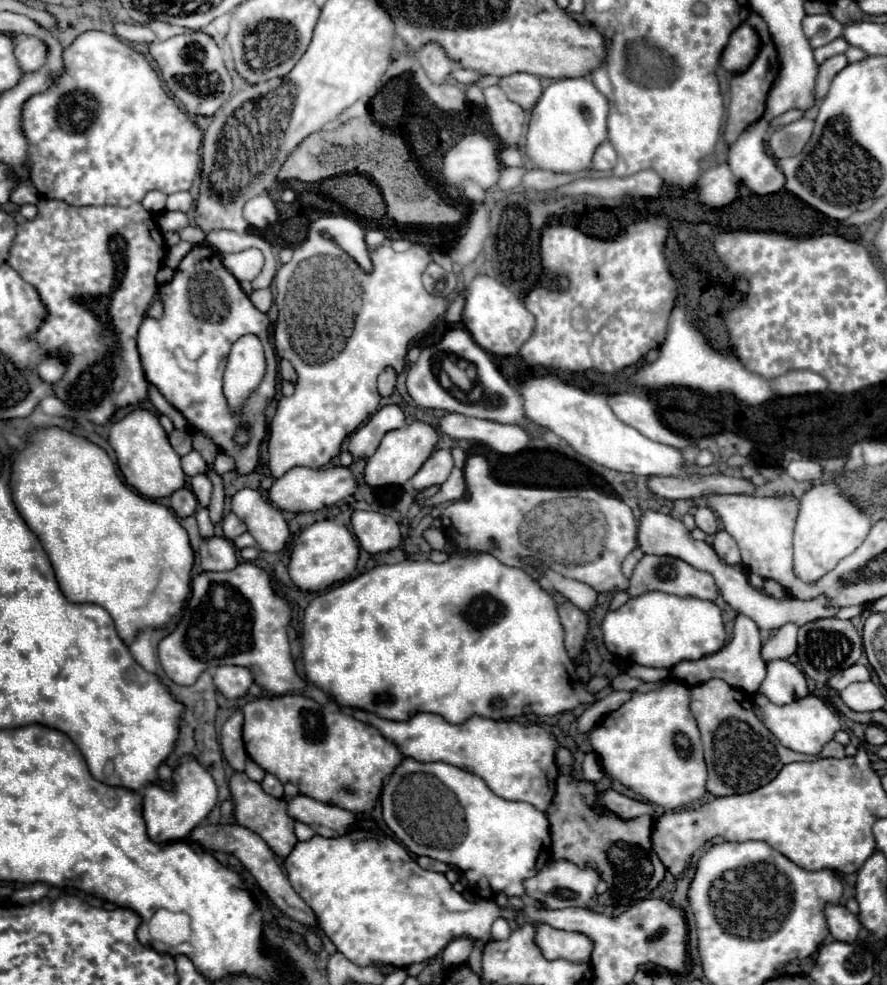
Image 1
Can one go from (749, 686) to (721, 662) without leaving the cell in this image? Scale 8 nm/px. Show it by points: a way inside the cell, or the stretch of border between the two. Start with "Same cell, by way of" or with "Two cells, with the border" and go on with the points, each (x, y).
Same cell, by way of (749, 685), (744, 665)

